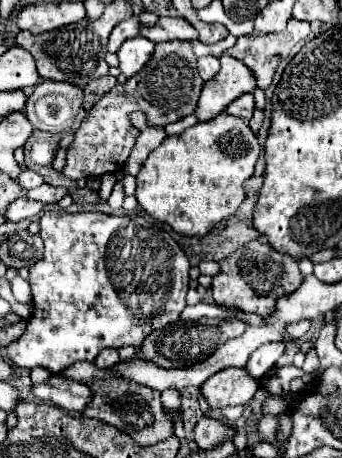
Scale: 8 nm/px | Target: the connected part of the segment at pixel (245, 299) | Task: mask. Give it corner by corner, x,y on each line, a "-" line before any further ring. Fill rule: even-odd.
258,237
234,251
234,255
226,257
220,263
220,267
220,275
212,279
214,301
222,307
238,307
242,311
260,313
264,317
268,317
274,311
278,297
290,295
304,281
304,275
298,269
298,259
274,251
274,247
270,247
270,243
264,237

